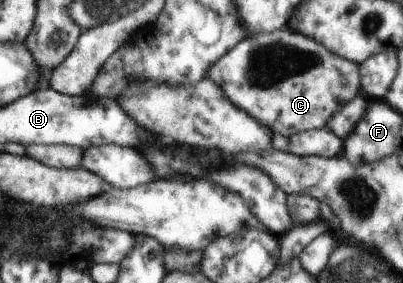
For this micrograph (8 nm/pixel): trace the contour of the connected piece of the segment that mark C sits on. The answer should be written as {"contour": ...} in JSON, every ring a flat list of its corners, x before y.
{"contour":[[288,27,270,33,258,33,241,41,212,65,208,77,212,77,214,83,220,85,228,101,237,108,250,117,255,117,256,121,266,125,273,134,278,133,288,138,308,130,322,129,331,115,361,93,359,64,328,51,321,43,290,31]]}

